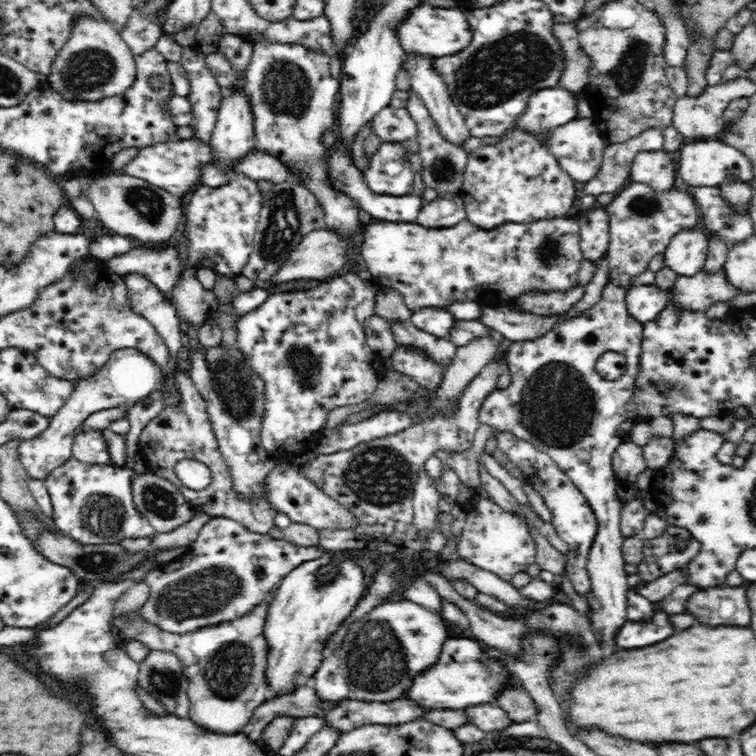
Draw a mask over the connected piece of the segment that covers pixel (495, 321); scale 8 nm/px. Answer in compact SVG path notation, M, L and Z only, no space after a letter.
M504 305L481 307L479 322L512 342L534 340L554 328L556 316L539 316Z

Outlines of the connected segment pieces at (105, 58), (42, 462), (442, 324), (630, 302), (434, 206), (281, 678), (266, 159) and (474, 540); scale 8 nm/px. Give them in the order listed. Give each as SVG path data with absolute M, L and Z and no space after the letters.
M79 14L72 21L68 40L59 49L47 73L45 87L59 92L71 102L98 103L105 98L120 96L136 78L134 54L121 34L106 20Z
M124 348L120 351L114 351L113 354L110 355L109 362L106 363L96 375L74 381L73 387L73 394L66 400L64 406L58 410L56 415L49 417L48 428L33 439L25 439L18 448L18 452L21 453L22 465L31 478L45 480L46 476L50 476L50 472L63 466L68 460L71 460L73 456L71 450L76 434L75 430L77 426L80 426L81 422L84 422L84 420L88 418L89 414L107 408L129 408L134 405L135 402L138 402L138 400L144 399L151 392L159 389L161 387L161 370L160 367L158 367L158 363L149 356L146 356L141 350L136 348Z
M428 307L414 310L410 322L412 326L416 326L421 331L450 340L449 332L456 319L446 309Z
M654 285L630 286L625 303L628 313L640 323L656 320L669 302L669 290Z
M440 195L420 210L415 224L425 228L450 228L466 219L466 210L461 198Z
M344 549L339 551L328 550L318 557L303 561L302 564L291 569L281 580L269 602L269 614L266 616L265 637L269 641L269 661L266 673L268 685L278 692L274 698L280 698L300 686L311 685L313 676L325 659L323 648L331 634L350 616L352 609L361 599L366 588L362 568L346 556Z
M250 152L245 159L242 159L240 166L236 168L233 176L237 176L242 173L249 180L254 181L272 181L275 184L280 184L282 181L293 181L294 184L298 184L300 180L296 179L291 174L290 170L287 170L286 166L283 166L283 162L275 159L272 155L267 155L265 152Z
M478 496L468 499L462 506L466 515L466 524L456 538L456 551L462 560L482 570L489 570L502 580L510 582L514 574L526 572L530 564L534 564L536 547L530 536L529 524L523 516L515 512L506 512L492 498L482 499Z

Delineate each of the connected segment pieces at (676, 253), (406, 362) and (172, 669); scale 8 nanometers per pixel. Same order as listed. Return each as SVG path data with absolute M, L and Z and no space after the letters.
M701 227L678 232L663 253L663 264L679 276L694 276L706 262L709 236Z
M396 348L390 354L390 368L408 375L414 382L417 382L424 390L435 392L443 379L438 372L436 364L418 351L408 351Z
M149 650L146 660L139 664L137 684L150 697L156 699L166 709L168 715L188 718L190 708L188 695L189 679L176 653L163 650Z

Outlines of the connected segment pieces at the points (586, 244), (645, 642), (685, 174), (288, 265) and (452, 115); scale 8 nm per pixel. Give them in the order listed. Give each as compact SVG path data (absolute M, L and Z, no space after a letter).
M604 209L588 211L588 214L580 216L577 222L580 226L580 247L584 259L594 264L600 262L606 256L610 242L610 224L606 212Z
M654 602L654 624L635 623L626 621L618 630L618 636L615 636L615 642L622 648L640 648L640 646L650 646L656 644L668 636L674 634L674 628L668 624L669 615L661 608L659 603Z
M718 138L695 139L693 143L686 143L682 146L680 154L678 154L677 172L678 176L682 176L682 180L686 181L686 184L710 188L721 186L724 178L730 172L737 174L742 181L752 182L755 178L754 165L750 163L750 159L733 145L726 144L725 141L720 141Z
M326 228L319 229L303 236L290 257L278 267L275 273L271 274L270 282L282 284L282 282L300 280L300 278L312 278L322 282L322 278L332 278L334 274L343 272L348 266L348 261L344 259L344 240Z
M410 55L410 58L403 62L404 69L410 73L411 90L422 99L423 106L427 108L431 118L434 119L434 125L438 127L439 134L448 143L460 147L470 138L470 129L466 126L464 117L458 110L457 105L452 102L446 83L443 82L442 77L434 70L432 58L432 56L426 55Z

